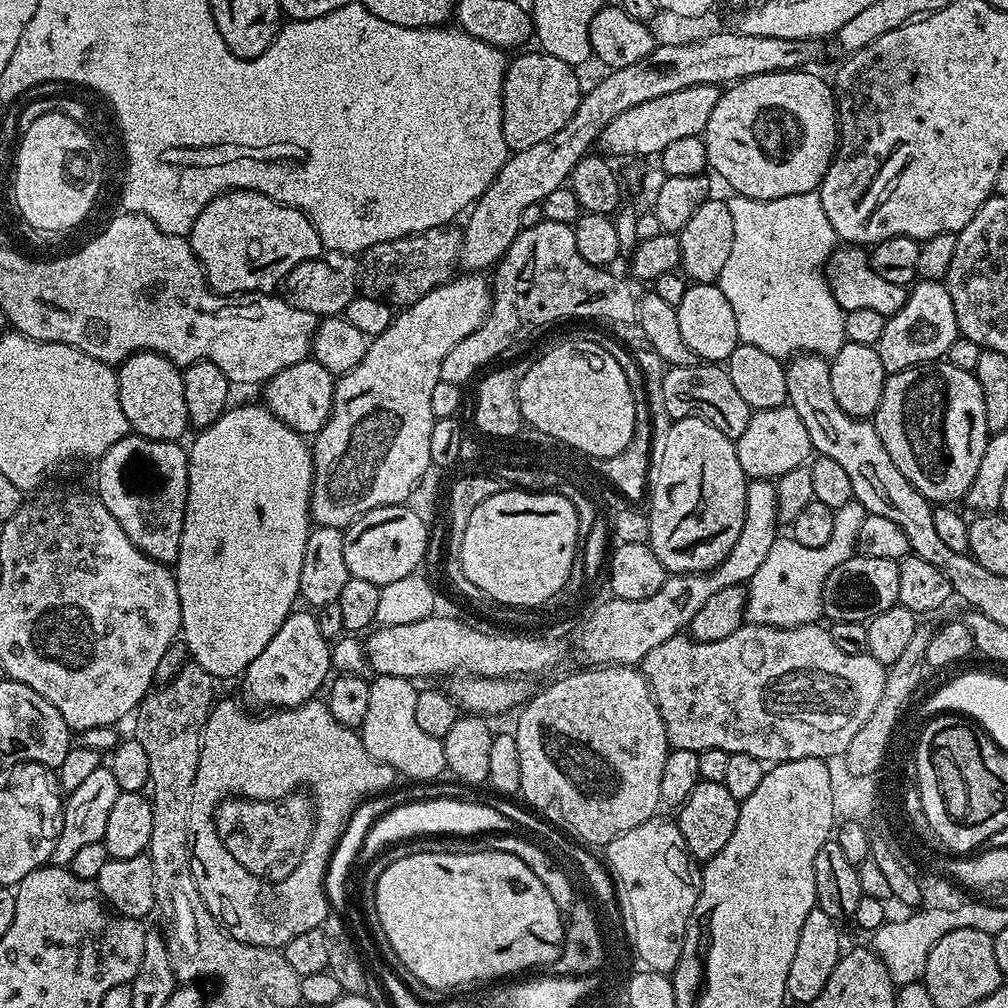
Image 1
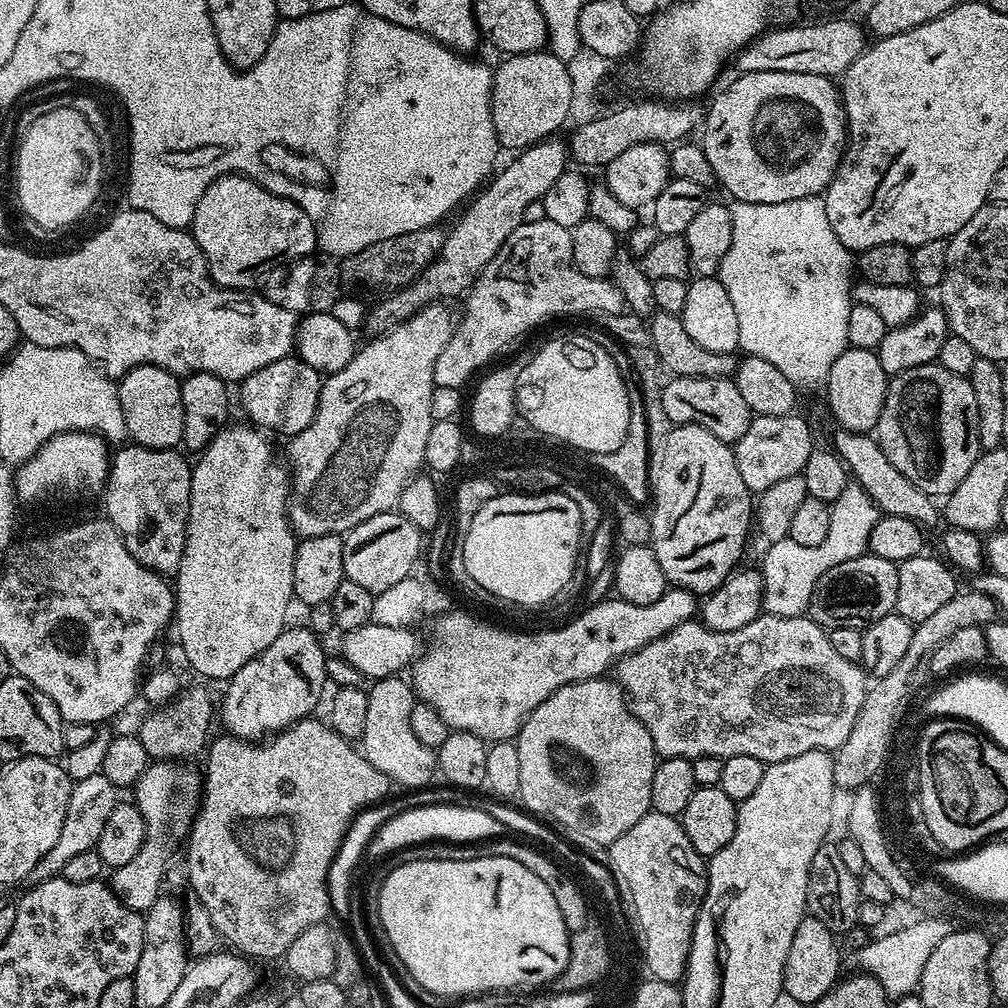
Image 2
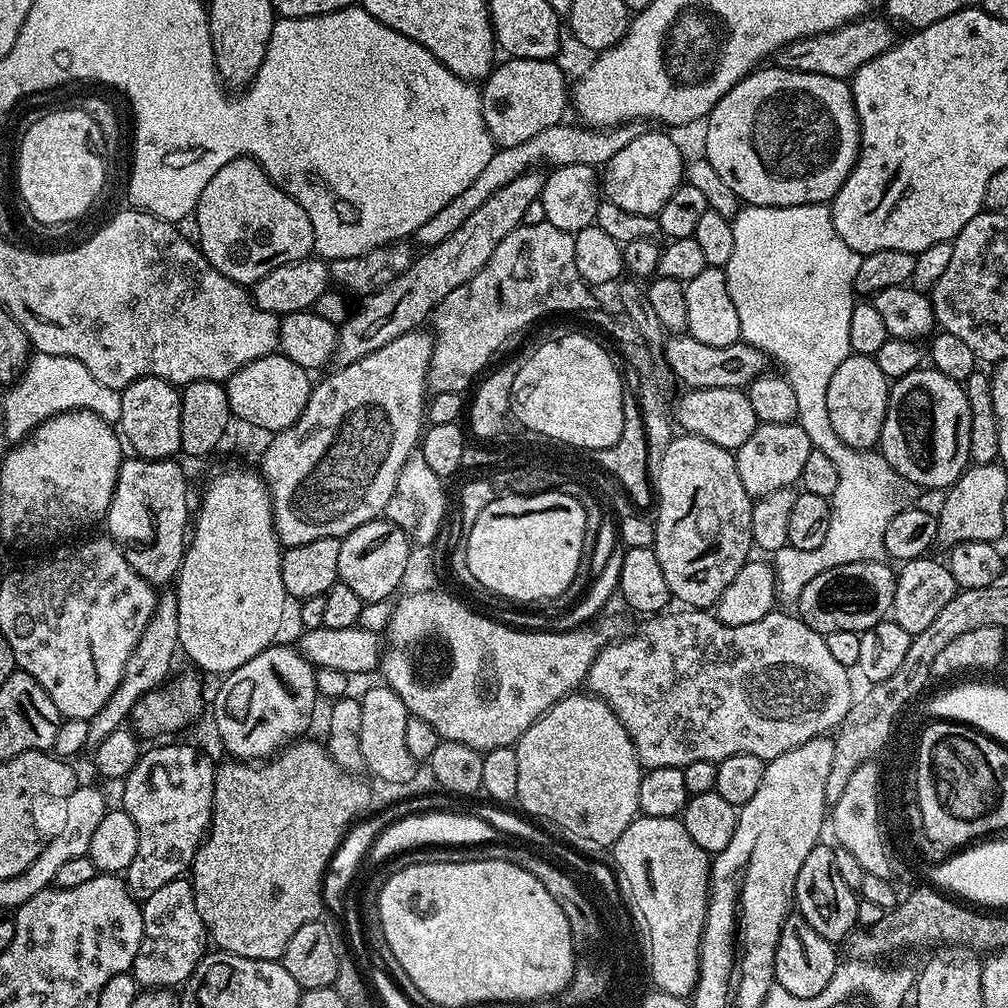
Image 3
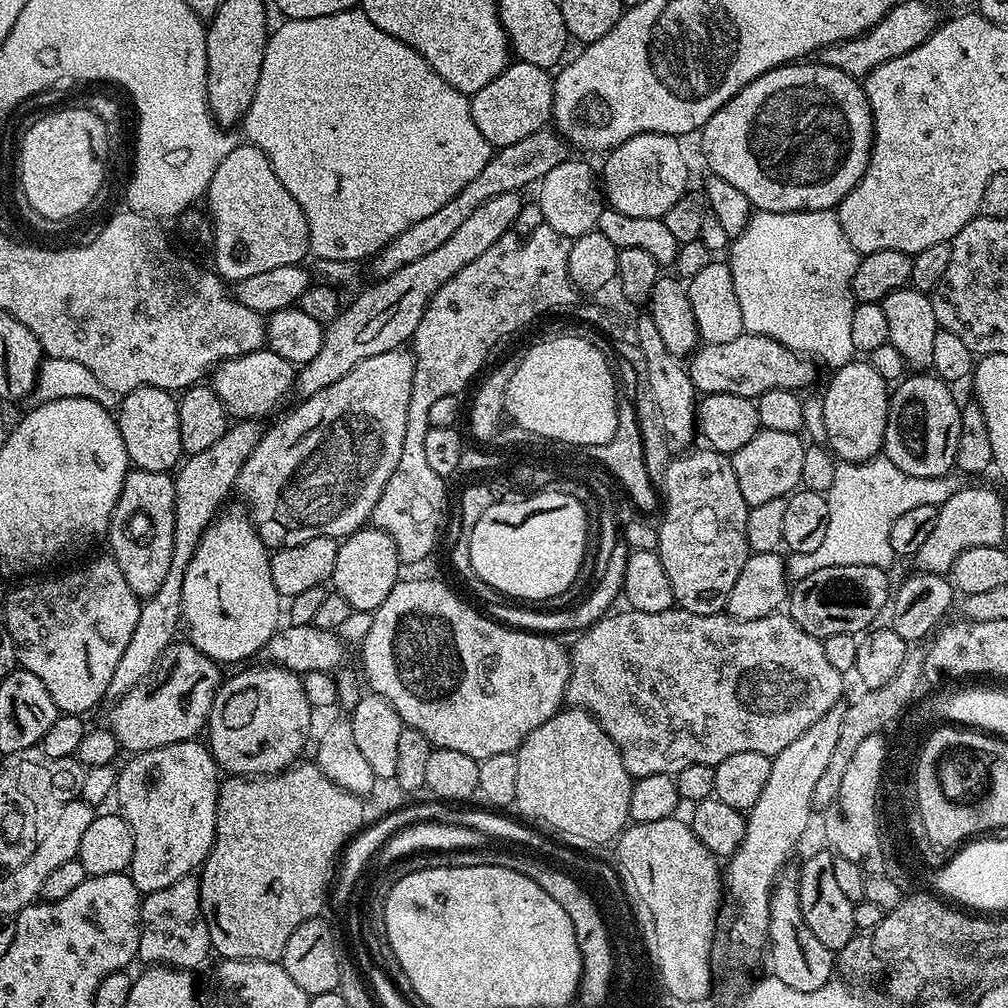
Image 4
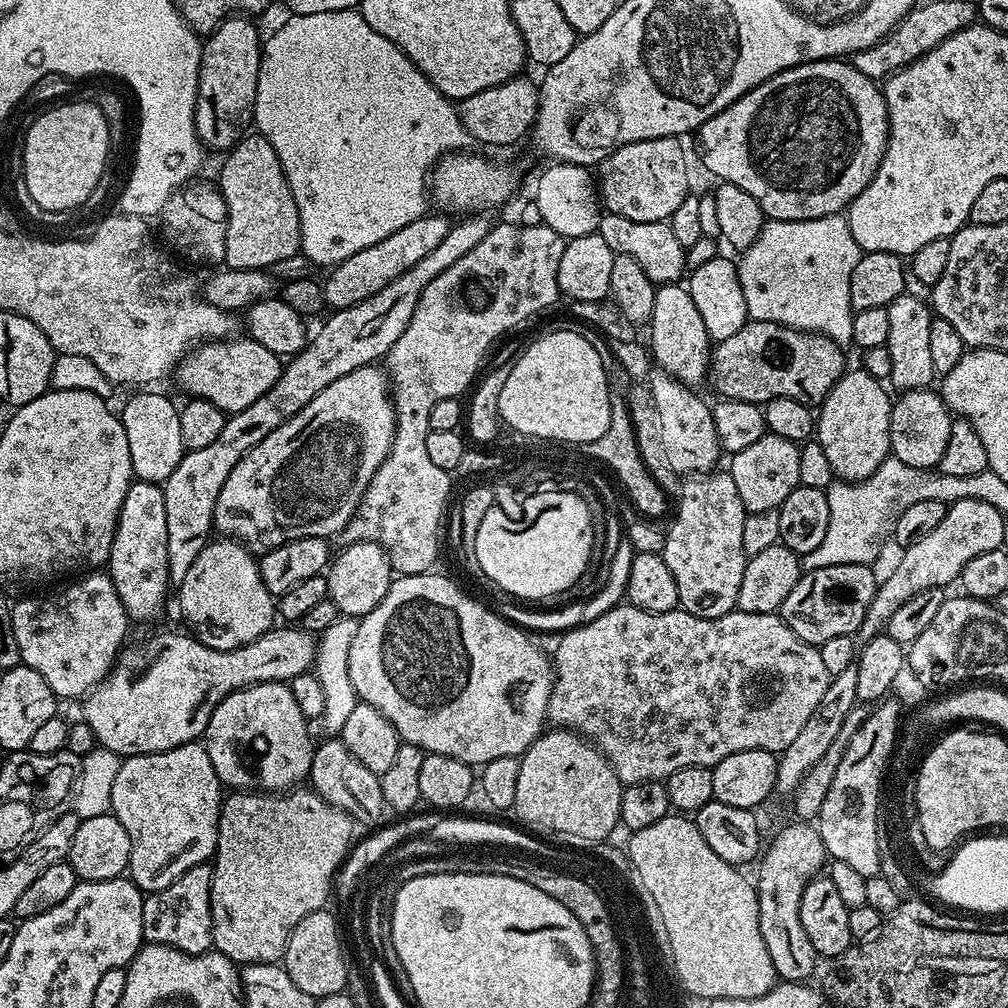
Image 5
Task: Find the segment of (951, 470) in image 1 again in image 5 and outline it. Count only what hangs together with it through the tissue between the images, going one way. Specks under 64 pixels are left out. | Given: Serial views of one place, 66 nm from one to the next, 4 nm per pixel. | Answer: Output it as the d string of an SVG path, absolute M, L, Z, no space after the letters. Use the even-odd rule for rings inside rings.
M927 387L916 388L913 392L900 392L895 397L890 414L891 455L906 462L906 466L935 469L946 450L946 442L950 442L953 419L953 413L948 411L939 391Z

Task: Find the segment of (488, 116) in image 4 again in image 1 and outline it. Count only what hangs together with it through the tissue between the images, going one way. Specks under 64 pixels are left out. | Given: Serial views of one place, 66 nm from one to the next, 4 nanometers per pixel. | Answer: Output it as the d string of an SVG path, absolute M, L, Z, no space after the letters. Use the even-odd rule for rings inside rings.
M541 50L523 52L509 59L502 86L502 134L513 153L527 150L562 130L578 110L582 95L574 67Z

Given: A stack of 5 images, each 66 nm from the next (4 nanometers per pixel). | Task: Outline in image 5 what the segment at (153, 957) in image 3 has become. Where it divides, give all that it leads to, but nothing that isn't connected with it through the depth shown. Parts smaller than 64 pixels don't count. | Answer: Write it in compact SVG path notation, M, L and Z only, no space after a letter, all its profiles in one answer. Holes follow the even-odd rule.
M205 862L186 870L170 886L160 892L145 895L142 922L144 939L150 944L165 944L191 956L201 956L212 948L212 907L210 886L212 865Z

